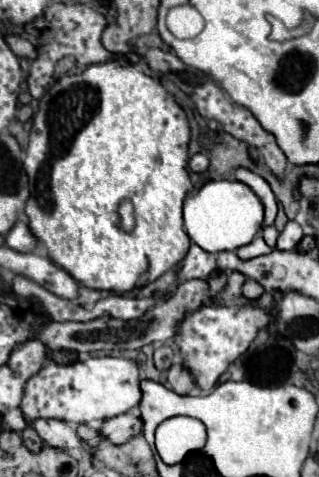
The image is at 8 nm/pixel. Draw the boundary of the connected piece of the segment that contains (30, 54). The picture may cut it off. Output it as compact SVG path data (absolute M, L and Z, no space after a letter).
M6 36L6 42L10 46L10 50L16 54L16 56L22 56L22 58L28 58L30 62L38 58L38 52L34 50L34 46L24 40L24 38L18 38L18 36Z

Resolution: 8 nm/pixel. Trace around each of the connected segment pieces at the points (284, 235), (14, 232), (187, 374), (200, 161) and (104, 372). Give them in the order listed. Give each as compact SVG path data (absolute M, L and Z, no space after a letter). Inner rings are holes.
M288 222L286 228L278 236L276 250L294 250L300 238L302 238L302 228L296 222Z
M16 222L6 236L6 246L10 246L16 252L32 252L38 246L38 238L32 234L28 224Z
M176 362L168 370L168 386L178 394L190 394L196 388L196 382L192 372L182 362Z
M194 154L190 158L190 170L196 174L202 174L208 170L208 156L206 154Z
M88 358L76 364L56 364L46 362L46 366L28 380L22 412L26 420L40 418L58 418L76 424L86 424L92 420L108 420L118 414L124 414L138 406L142 400L140 390L140 368L136 360L128 358Z

